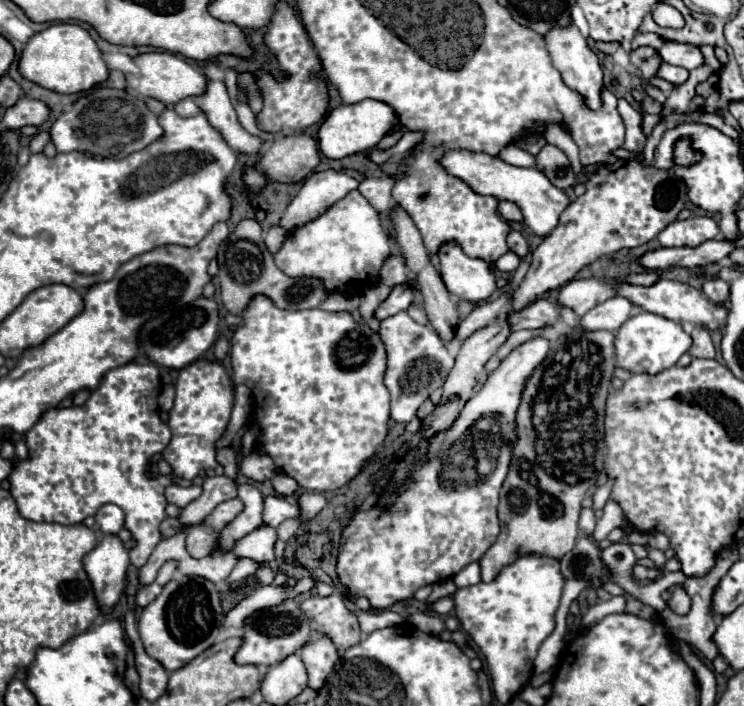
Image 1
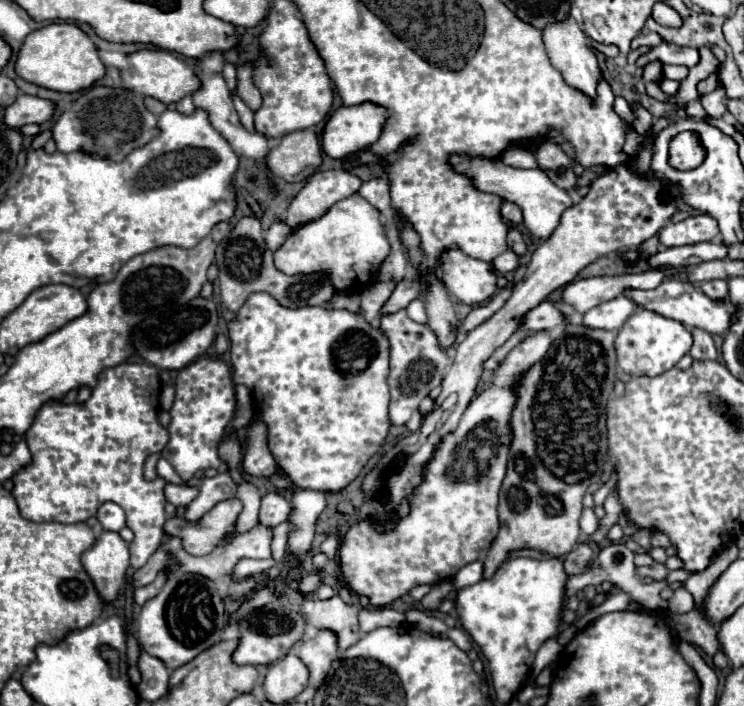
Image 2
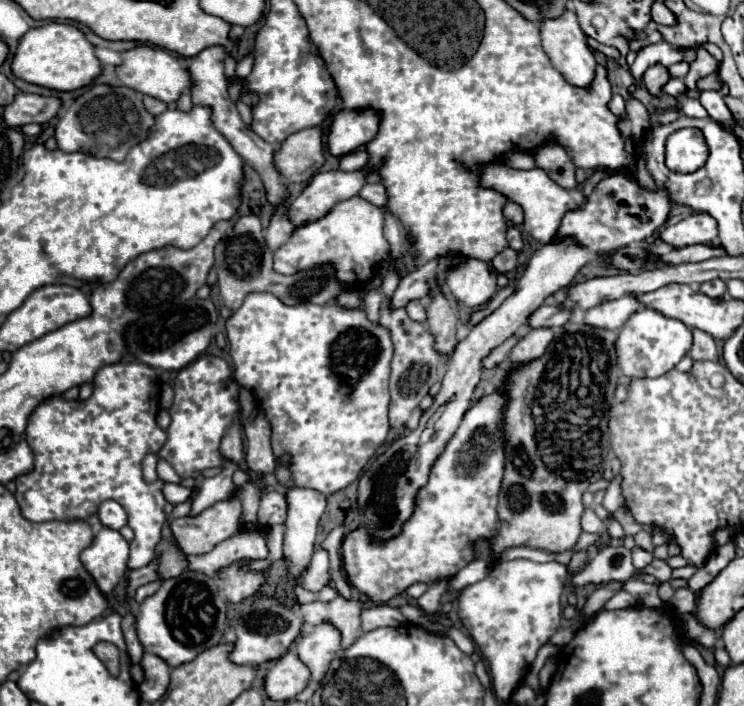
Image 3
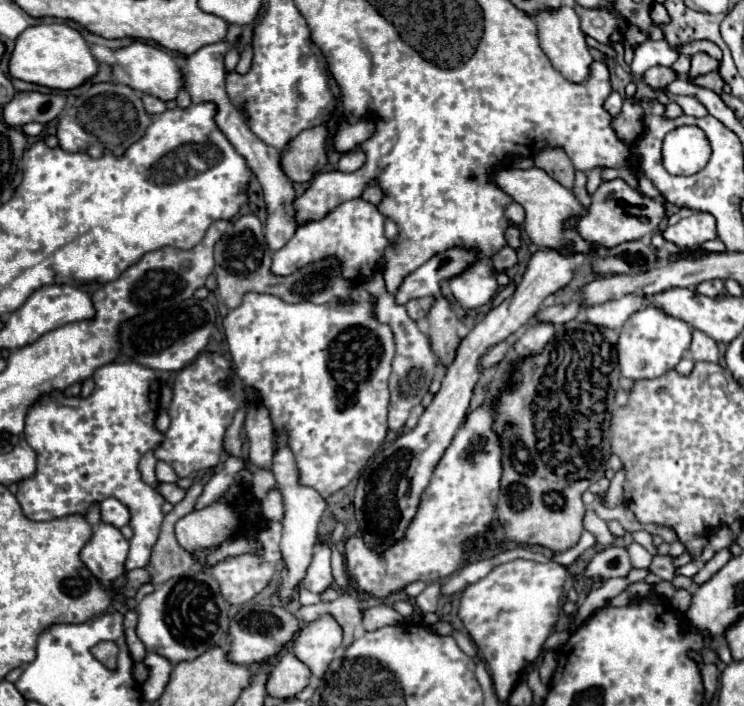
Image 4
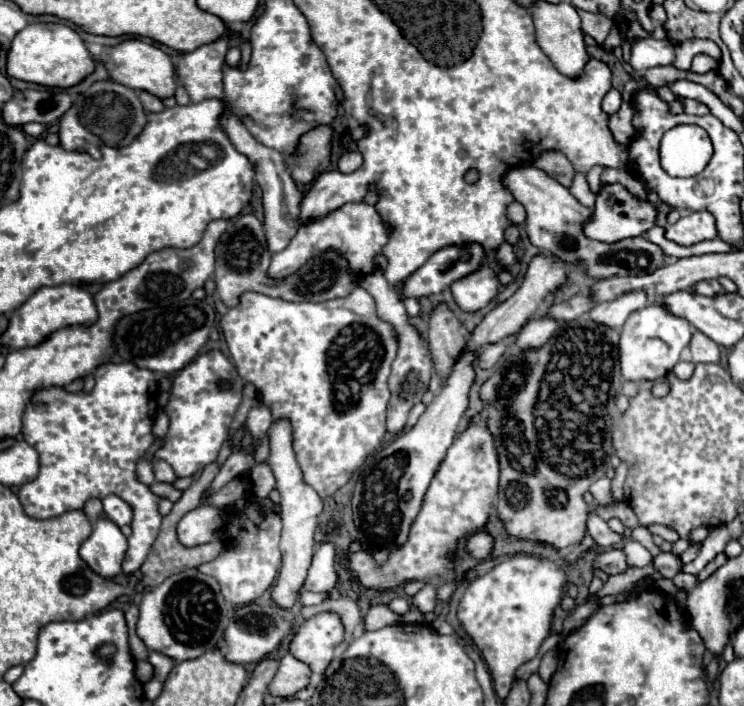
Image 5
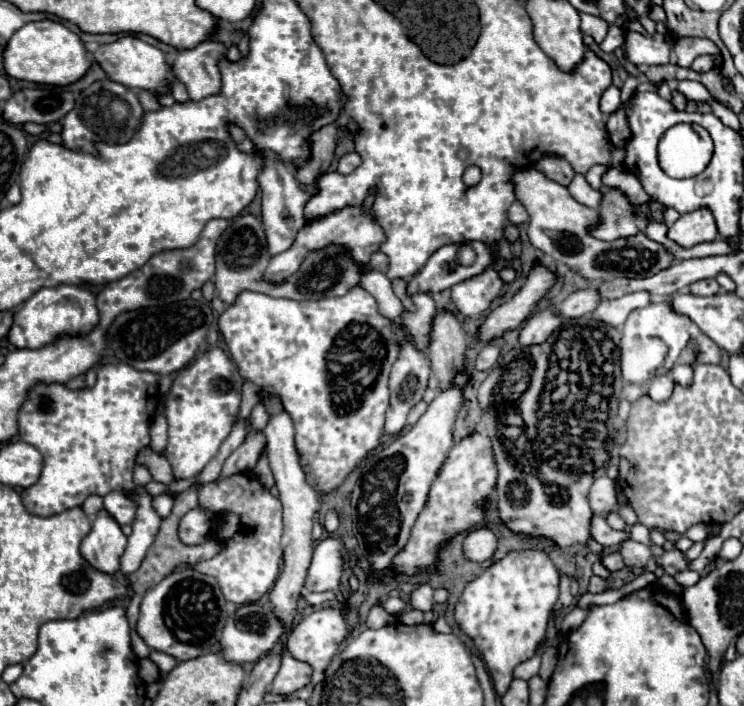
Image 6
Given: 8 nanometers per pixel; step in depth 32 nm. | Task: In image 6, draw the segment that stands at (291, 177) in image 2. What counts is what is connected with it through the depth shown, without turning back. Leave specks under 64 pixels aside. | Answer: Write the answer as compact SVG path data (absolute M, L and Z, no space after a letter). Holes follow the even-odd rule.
M328 124L310 136L312 160L300 170L296 170L296 176L300 182L314 184L322 174L328 172L334 158L334 150L336 150L336 138L338 138L336 124Z

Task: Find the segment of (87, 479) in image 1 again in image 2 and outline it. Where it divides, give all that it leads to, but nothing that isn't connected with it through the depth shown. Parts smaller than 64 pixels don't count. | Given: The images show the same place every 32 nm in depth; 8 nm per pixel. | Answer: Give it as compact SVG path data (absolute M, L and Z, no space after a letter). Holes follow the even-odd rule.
M124 362L100 372L98 382L92 390L92 396L84 404L64 404L50 400L46 402L32 426L26 432L26 442L32 452L32 464L18 472L14 478L14 498L18 502L20 514L32 522L84 522L94 516L98 506L112 500L120 504L128 518L128 528L134 532L134 540L130 542L130 566L142 568L154 550L162 544L164 538L164 487L168 482L157 477L154 481L144 480L142 466L148 454L162 452L168 442L168 430L158 422L158 394L160 380L154 366Z

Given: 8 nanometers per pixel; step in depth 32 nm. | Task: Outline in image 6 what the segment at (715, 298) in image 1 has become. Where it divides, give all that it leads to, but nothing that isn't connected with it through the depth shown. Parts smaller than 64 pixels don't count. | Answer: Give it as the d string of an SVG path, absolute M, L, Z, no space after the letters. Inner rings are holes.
M706 278L706 280L698 280L698 282L690 284L688 290L696 296L714 296L714 294L720 292L720 286L714 278Z

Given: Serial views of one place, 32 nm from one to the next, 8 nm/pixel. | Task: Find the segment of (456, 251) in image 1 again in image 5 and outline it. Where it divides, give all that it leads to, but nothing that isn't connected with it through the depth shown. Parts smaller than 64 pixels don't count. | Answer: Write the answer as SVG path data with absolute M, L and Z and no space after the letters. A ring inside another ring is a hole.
M484 264L484 268L480 268L472 276L466 276L464 280L452 284L450 290L460 310L478 312L498 296L500 282L496 278L496 272L488 264Z

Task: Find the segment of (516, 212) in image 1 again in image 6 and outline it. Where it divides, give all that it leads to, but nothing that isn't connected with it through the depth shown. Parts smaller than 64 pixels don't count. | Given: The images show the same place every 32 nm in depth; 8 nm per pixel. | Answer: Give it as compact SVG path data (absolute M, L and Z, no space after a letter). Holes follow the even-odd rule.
M516 200L516 202L508 208L508 220L510 220L512 224L526 224L526 222L530 220L530 216L528 216L526 208L522 206L522 202Z

